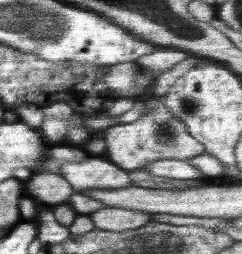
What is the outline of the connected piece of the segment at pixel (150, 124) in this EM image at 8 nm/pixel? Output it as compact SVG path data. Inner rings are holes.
M151 96L150 101L154 103L150 114L142 114L140 118L130 123L110 126L101 134L106 143L105 158L110 158L118 168L127 172L142 169L144 164L150 164L156 160L190 161L205 151L204 146L188 134L186 124L168 112L168 108L164 106L164 96Z

